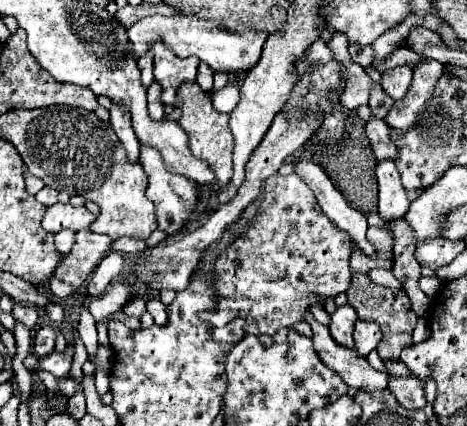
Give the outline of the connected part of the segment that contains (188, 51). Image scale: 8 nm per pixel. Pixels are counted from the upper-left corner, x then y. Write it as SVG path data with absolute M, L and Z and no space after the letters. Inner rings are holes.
M151 16L151 18L143 18L137 24L133 24L129 30L129 40L133 44L133 52L135 56L145 54L145 46L155 44L155 40L163 40L179 58L187 58L187 56L197 56L201 62L209 64L215 72L237 72L237 70L251 70L257 60L261 58L261 48L267 40L267 36L263 32L257 30L247 30L243 26L243 30L219 30L213 22L201 20L197 16Z

